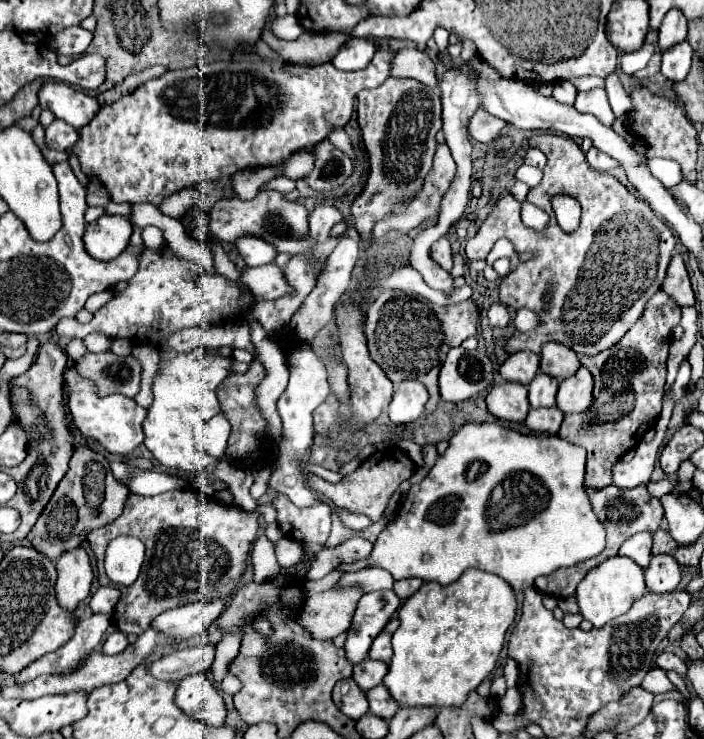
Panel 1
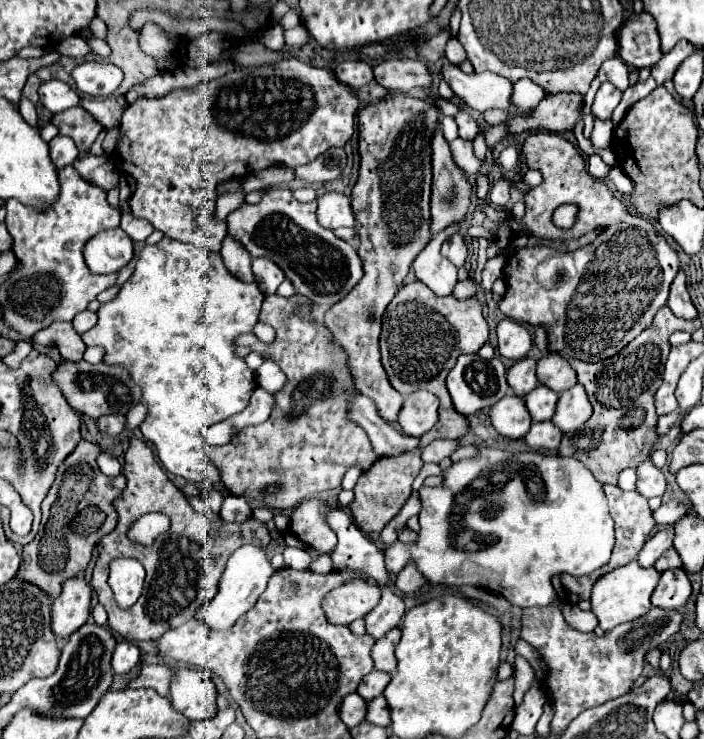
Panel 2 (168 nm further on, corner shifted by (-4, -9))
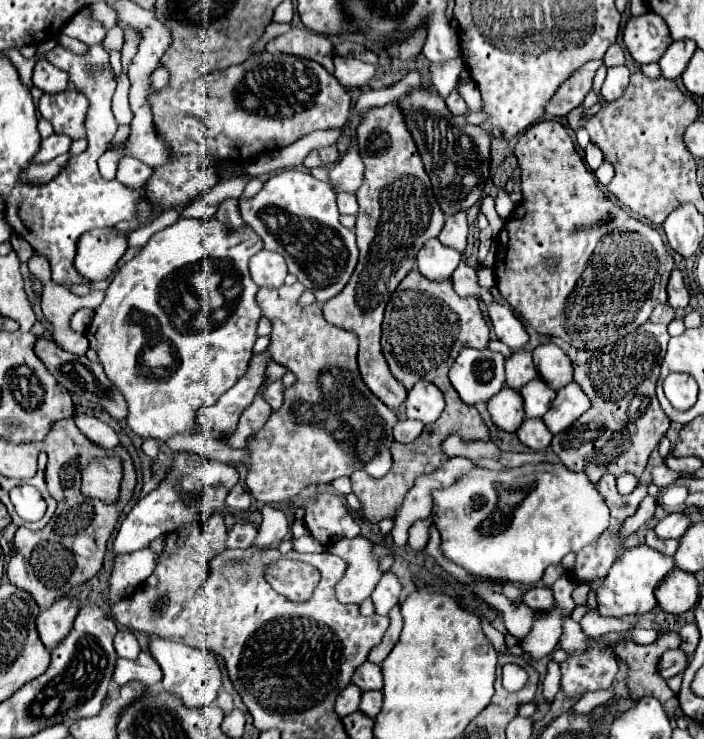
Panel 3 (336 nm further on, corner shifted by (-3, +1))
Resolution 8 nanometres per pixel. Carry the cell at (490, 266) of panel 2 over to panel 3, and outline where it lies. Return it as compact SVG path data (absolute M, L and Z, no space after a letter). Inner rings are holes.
M481 268L478 270L478 282L480 286L490 289L495 285L495 273L492 268Z

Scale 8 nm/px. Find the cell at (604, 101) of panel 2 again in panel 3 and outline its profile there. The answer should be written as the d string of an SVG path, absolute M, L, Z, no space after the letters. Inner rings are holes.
M614 66L608 68L608 76L602 84L602 96L606 98L606 102L614 102L622 96L622 92L626 90L630 82L630 70L626 66Z

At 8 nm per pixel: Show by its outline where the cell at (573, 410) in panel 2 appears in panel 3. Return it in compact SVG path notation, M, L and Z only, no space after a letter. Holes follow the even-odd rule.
M570 382L558 390L552 408L544 414L544 422L552 434L558 434L564 428L568 428L576 418L580 418L588 408L590 408L588 396L576 382Z

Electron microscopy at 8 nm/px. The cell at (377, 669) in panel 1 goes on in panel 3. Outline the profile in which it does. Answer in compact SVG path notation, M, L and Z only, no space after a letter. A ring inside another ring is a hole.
M364 662L352 676L352 684L356 684L362 692L382 690L382 668L372 662Z

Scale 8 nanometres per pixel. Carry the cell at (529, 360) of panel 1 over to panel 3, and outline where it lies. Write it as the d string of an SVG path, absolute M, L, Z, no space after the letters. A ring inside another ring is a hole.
M516 350L508 360L506 360L506 386L520 390L526 382L536 378L536 366L532 360L532 354L528 350Z

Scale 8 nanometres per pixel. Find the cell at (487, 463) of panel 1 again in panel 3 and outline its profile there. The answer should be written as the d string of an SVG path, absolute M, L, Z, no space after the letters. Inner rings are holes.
M562 462L524 464L520 468L504 468L500 472L470 470L450 488L434 490L432 500L434 508L430 518L440 530L440 550L444 558L476 576L526 586L538 584L544 570L550 564L560 564L566 554L580 552L584 546L594 544L610 522L610 512L598 486L592 484L584 472L572 472Z

